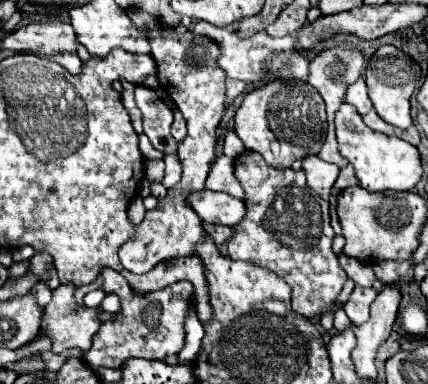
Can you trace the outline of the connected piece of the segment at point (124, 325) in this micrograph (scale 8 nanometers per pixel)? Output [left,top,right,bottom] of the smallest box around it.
[86,269,194,367]

